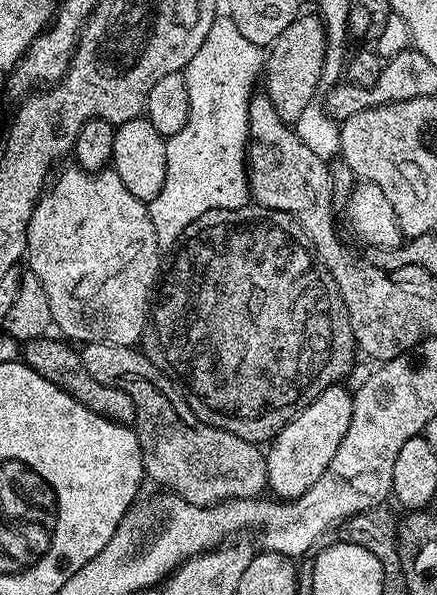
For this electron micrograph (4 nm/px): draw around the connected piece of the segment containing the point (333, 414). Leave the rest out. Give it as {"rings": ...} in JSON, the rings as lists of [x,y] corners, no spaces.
{"rings":[[[343,383],[332,384],[314,402],[310,402],[296,414],[296,417],[284,425],[283,430],[270,441],[266,448],[268,464],[267,487],[273,497],[281,501],[297,500],[318,478],[322,478],[322,470],[330,466],[330,458],[334,458],[342,438],[346,438],[346,429],[350,427],[352,413],[351,391],[344,389]]]}

